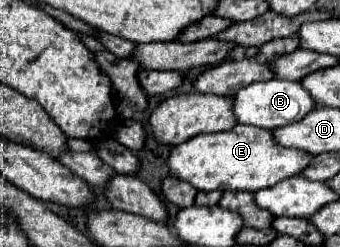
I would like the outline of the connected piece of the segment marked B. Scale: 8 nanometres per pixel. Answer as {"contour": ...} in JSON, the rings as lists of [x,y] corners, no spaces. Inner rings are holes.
{"contour":[[[269,79],[261,83],[253,83],[247,87],[241,87],[233,95],[233,115],[235,121],[241,125],[253,125],[261,129],[277,129],[289,123],[299,121],[303,115],[307,115],[315,107],[309,93],[301,87],[301,83],[293,81],[281,81],[281,79]]]}

